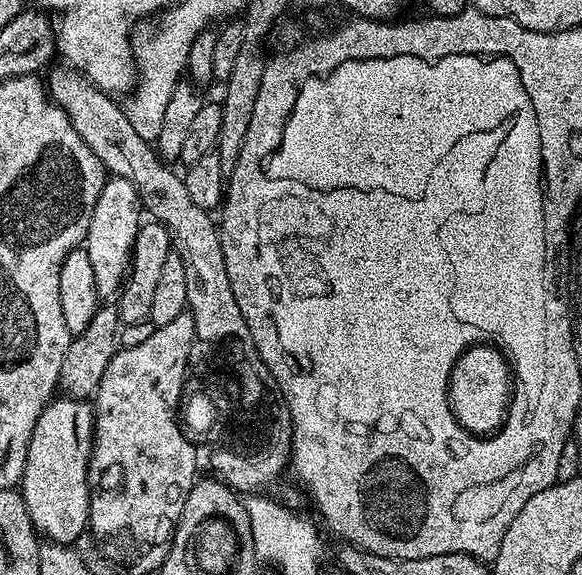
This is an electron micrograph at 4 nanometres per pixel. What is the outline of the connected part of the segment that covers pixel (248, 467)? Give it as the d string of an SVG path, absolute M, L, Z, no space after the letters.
M58 65L50 66L47 71L47 74L49 74L49 79L47 78L48 98L52 99L58 107L61 107L63 113L67 113L67 117L73 126L73 131L79 133L79 137L85 142L87 149L91 149L91 153L95 153L95 157L99 157L99 161L104 165L106 172L113 177L129 178L135 185L137 197L141 200L142 208L144 208L148 214L150 211L150 213L153 214L150 216L167 229L172 250L177 252L179 261L183 261L183 274L187 276L187 308L195 321L195 333L197 334L197 338L193 340L193 344L197 347L197 363L201 363L201 371L205 371L205 375L209 375L209 380L213 380L213 383L217 383L219 387L225 387L225 391L229 391L229 398L233 399L233 403L237 403L237 415L225 415L225 439L221 439L221 443L216 443L217 447L214 447L213 444L207 447L209 463L213 466L212 474L220 477L228 487L233 488L233 490L238 493L246 493L245 491L249 491L248 493L264 492L266 489L269 489L265 487L271 486L290 466L293 453L293 418L287 409L285 398L279 389L279 385L275 381L275 377L271 377L267 365L263 365L263 357L259 357L259 349L255 349L255 341L251 337L251 329L247 329L247 321L243 321L243 313L239 313L239 305L235 302L235 293L231 293L231 277L227 277L227 263L223 261L223 247L221 245L221 233L218 224L215 222L214 216L210 214L210 212L199 209L199 205L195 205L195 201L191 201L191 193L187 193L187 185L185 184L184 178L182 178L178 172L176 175L176 173L169 168L172 166L157 154L154 144L148 139L139 137L139 133L135 133L135 128L131 126L126 108L122 106L122 104L120 107L120 105L117 104L120 102L118 102L116 98L100 91L99 88L89 82L80 71L72 70L65 65L60 65L61 67L57 66Z

